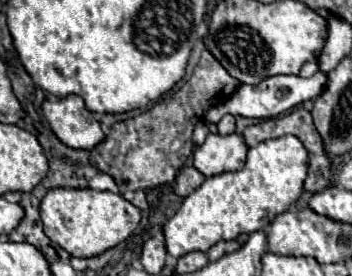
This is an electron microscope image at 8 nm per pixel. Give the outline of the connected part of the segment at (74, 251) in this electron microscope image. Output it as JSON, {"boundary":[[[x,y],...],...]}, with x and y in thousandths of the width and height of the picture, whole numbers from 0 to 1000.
{"boundary":[[[148,681],[114,739],[125,848],[170,884],[199,928],[256,935],[358,870],[398,804],[398,761],[347,703],[261,681]]]}

